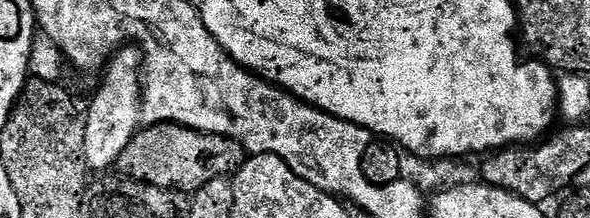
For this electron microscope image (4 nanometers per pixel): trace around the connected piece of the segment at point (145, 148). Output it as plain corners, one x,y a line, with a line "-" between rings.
161,122
135,133
128,148
120,152
118,166
133,181
144,182
161,190
193,194
212,180
238,174
247,157
246,150
234,139
189,129
173,122

